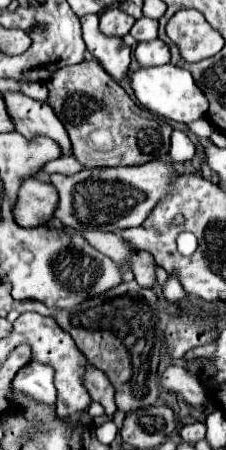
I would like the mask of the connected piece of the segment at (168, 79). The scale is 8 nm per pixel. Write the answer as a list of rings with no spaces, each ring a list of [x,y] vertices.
[[[172,63],[160,67],[140,67],[130,75],[130,85],[134,89],[138,103],[158,117],[190,123],[206,115],[206,97],[202,95],[202,91],[198,91],[192,75],[182,67],[174,67]]]

